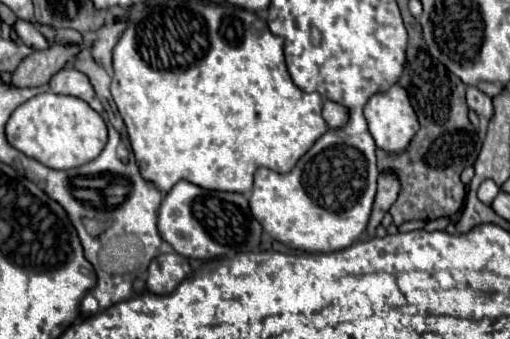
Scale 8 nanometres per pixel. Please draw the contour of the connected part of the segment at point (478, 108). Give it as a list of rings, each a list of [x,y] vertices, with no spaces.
[[[473,85],[467,87],[467,105],[469,105],[469,109],[473,109],[479,115],[485,115],[487,119],[493,115],[493,101],[491,101],[491,97],[487,97],[483,91],[479,91]]]

